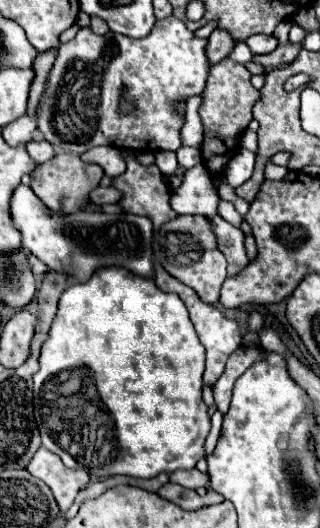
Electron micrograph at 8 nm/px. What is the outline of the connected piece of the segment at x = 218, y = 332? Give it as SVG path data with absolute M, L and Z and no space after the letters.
M154 262L154 282L156 282L156 286L158 286L160 290L178 294L178 296L182 298L182 302L186 304L186 308L188 308L188 312L190 312L190 318L192 318L192 322L194 322L196 334L198 334L198 338L200 338L202 346L206 348L204 384L214 384L214 382L220 378L220 374L224 372L228 356L230 356L230 354L232 354L232 352L240 346L242 336L240 336L240 328L238 328L236 320L228 320L228 318L224 318L224 316L222 316L222 312L220 312L216 306L204 304L204 302L198 298L198 294L196 294L190 286L182 284L182 282L180 282L180 280L176 280L174 276L168 276L168 272L162 268L162 264L160 264L160 262Z

